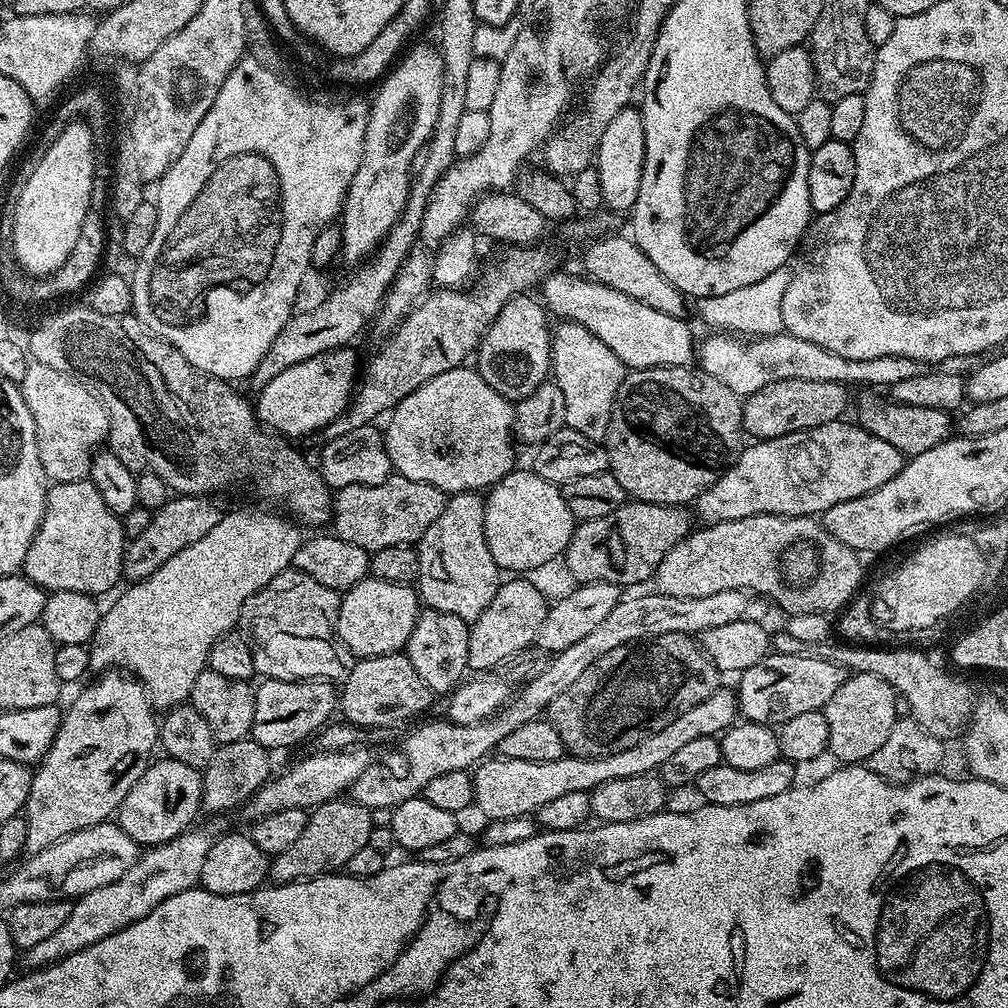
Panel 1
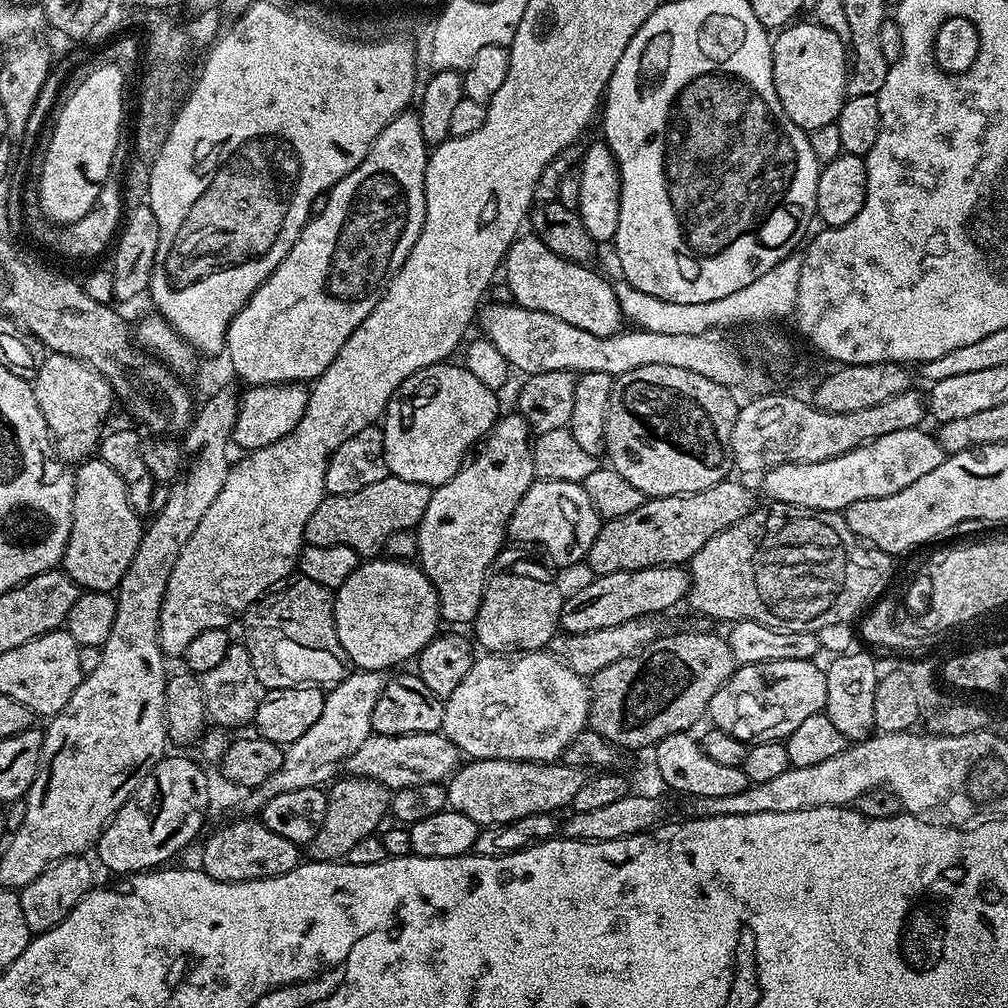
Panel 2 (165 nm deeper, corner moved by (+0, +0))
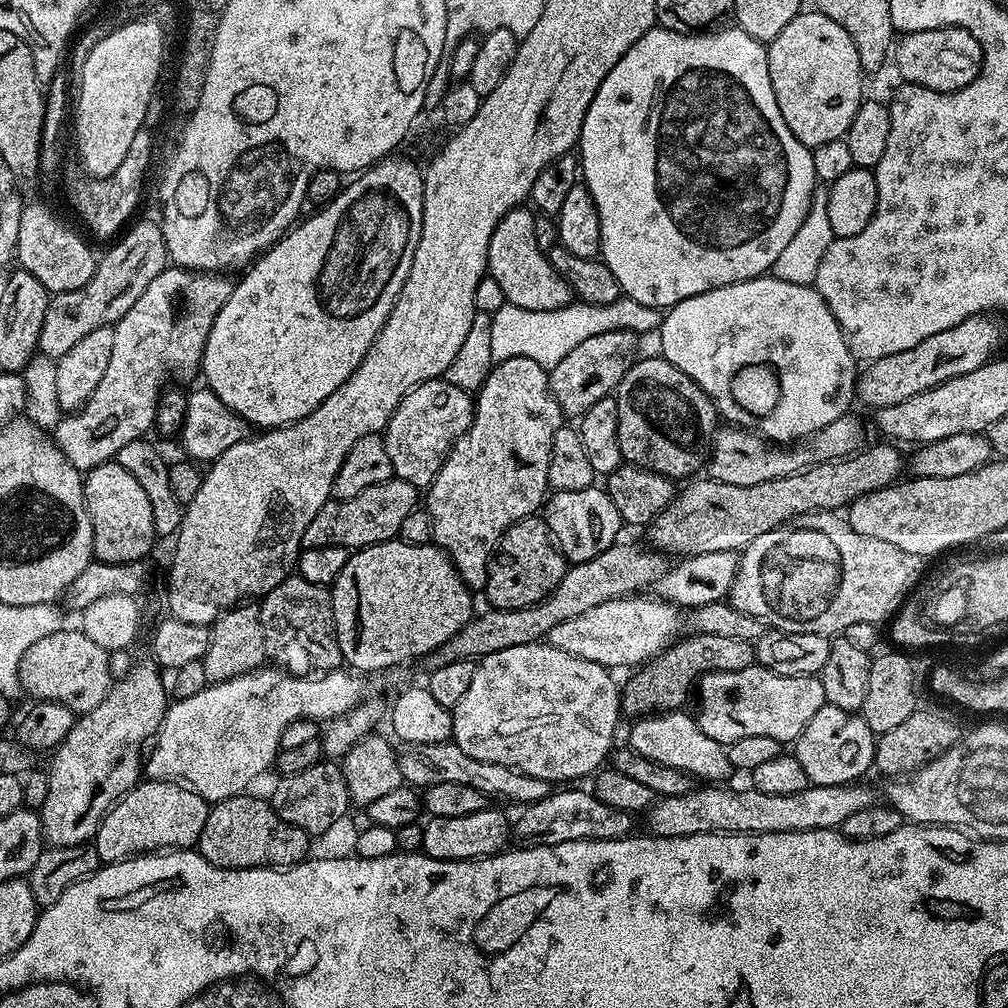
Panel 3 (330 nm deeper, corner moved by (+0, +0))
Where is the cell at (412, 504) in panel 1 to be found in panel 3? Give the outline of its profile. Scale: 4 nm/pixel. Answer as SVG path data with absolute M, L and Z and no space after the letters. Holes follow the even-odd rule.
M395 478L386 482L378 482L378 486L370 486L362 490L362 494L354 494L349 500L329 498L314 514L310 526L306 526L306 534L302 534L304 548L314 546L342 546L349 550L359 550L371 544L381 544L387 540L395 540L400 535L400 527L406 518L418 506L418 490L410 482Z

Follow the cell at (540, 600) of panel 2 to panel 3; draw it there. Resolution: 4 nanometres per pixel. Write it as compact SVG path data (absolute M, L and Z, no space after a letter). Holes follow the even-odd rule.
M539 515L522 518L505 530L488 562L486 593L489 605L492 608L525 608L537 604L562 582L565 571L566 561L546 521Z

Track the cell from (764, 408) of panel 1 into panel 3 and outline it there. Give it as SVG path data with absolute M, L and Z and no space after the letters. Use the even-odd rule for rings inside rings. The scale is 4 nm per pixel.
M991 315L971 316L966 322L958 322L950 330L942 330L942 334L930 334L926 342L918 342L918 346L910 346L910 350L901 350L898 354L890 354L886 358L878 358L867 365L868 368L859 373L855 386L855 395L872 410L886 406L894 406L898 402L906 402L906 398L914 398L914 394L922 394L950 378L958 378L962 374L970 374L970 370L978 370L978 366L987 364L997 355L1000 348L1000 328Z

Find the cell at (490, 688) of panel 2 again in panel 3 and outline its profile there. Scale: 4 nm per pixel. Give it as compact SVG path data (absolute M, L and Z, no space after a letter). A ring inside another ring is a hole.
M537 642L526 646L510 646L506 650L498 650L489 656L481 656L474 678L466 689L466 694L451 708L452 714L452 740L464 751L470 754L470 758L478 758L482 762L494 762L498 766L510 766L519 772L530 774L534 778L542 778L549 782L555 780L568 780L564 782L580 782L583 776L591 777L609 759L613 751L612 739L616 736L616 727L622 721L622 709L620 707L621 689L616 688L612 681L613 673L603 668L598 662L586 662L586 658L578 658L574 654L566 654L566 650L558 650L547 642Z

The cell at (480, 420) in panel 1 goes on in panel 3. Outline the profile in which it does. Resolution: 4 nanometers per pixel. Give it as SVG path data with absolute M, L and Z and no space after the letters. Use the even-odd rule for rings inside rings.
M437 378L422 382L406 398L400 400L399 406L394 410L388 427L382 435L386 442L386 454L390 454L390 466L395 479L410 482L417 490L427 489L434 482L438 470L444 465L444 460L452 451L459 436L468 431L472 425L473 397L466 390L454 386L447 378Z

